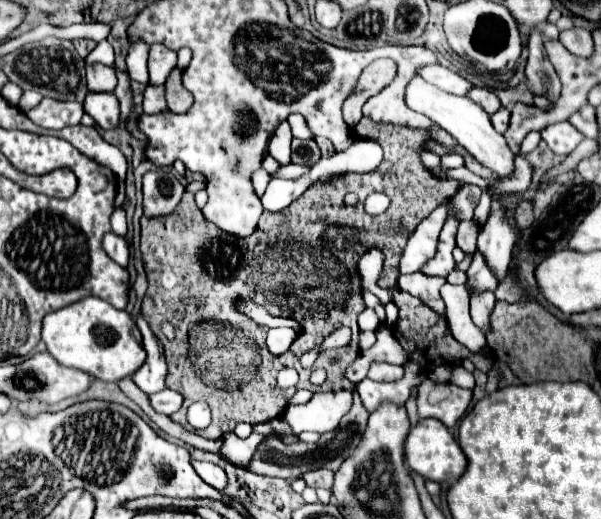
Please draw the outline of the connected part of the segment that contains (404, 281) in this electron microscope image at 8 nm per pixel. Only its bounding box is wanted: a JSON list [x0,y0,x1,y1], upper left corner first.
[398,272,446,318]

